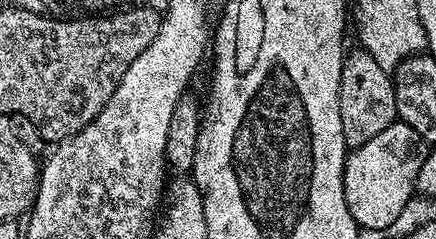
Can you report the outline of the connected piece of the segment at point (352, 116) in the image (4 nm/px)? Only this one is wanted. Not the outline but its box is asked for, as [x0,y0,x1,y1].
[340,48,397,148]

